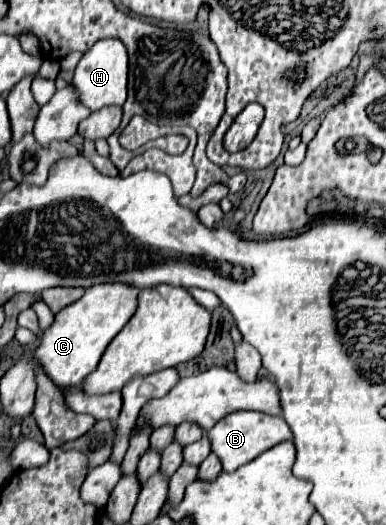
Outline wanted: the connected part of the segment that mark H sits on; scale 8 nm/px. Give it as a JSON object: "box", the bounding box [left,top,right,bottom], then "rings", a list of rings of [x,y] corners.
{"box":[72,38,128,110],"rings":[[[106,38],[96,42],[78,62],[72,78],[72,86],[78,94],[78,102],[90,110],[100,110],[104,106],[122,106],[126,102],[128,82],[128,54],[118,38]]]}

